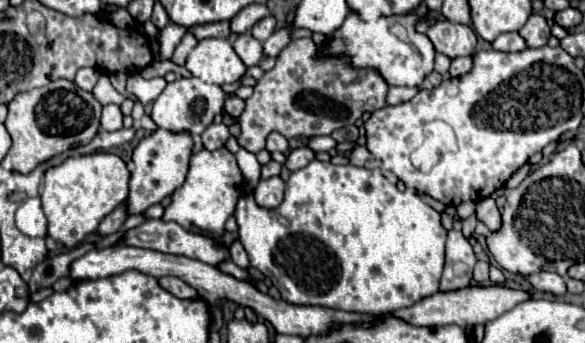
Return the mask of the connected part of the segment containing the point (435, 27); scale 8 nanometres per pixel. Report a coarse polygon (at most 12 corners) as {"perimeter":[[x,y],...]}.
{"perimeter":[[436,22],[426,30],[434,50],[470,56],[476,34],[466,24]]}

